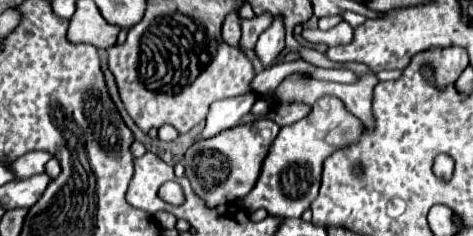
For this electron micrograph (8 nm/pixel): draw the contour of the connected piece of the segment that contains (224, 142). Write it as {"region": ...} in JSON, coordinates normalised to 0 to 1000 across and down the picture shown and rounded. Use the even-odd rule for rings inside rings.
{"region":[[[550,508],[533,525],[507,525],[490,551],[465,559],[452,585],[406,610],[385,669],[385,695],[393,712],[393,746],[406,780],[410,822],[419,822],[419,839],[427,839],[444,881],[520,831],[550,746],[554,678],[562,669],[571,602],[584,585],[588,551],[592,542],[579,517]],[[554,551],[567,551],[567,568],[558,568]]]}

